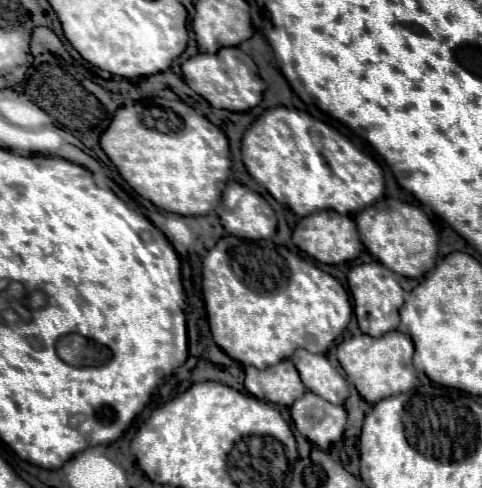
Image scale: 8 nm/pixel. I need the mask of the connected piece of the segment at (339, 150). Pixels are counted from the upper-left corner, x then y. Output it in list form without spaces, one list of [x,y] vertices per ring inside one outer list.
[[[294,108],[268,109],[246,129],[242,161],[256,183],[300,217],[324,209],[354,215],[384,193],[382,169],[371,156],[333,126]]]

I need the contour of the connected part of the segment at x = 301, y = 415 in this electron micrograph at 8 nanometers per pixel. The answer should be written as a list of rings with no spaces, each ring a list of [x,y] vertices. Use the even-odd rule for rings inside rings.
[[[306,391],[302,399],[298,399],[292,407],[292,421],[308,441],[318,445],[320,449],[328,449],[332,443],[342,439],[346,427],[346,409],[340,405],[332,405],[320,395]]]

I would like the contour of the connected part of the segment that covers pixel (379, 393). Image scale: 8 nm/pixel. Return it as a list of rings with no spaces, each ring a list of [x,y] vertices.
[[[390,331],[378,339],[360,335],[360,337],[350,337],[344,339],[338,345],[338,361],[348,377],[348,381],[354,383],[358,393],[370,403],[378,403],[378,399],[386,399],[390,395],[400,395],[402,391],[410,391],[416,383],[416,369],[412,365],[412,353],[414,353],[414,343],[406,333],[400,331]]]

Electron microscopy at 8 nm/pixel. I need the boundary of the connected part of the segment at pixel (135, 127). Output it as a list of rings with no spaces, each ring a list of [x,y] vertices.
[[[158,99],[158,105],[134,103],[132,107],[122,107],[114,115],[114,123],[104,131],[100,147],[138,195],[176,215],[208,215],[214,211],[230,173],[226,135],[180,101]]]

